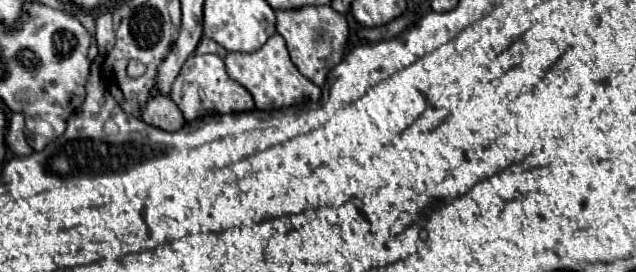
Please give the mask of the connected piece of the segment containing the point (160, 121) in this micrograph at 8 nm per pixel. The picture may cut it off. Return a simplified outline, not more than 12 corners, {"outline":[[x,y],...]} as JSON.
{"outline":[[153,95],[141,119],[163,131],[179,131],[185,119],[165,95]]}

